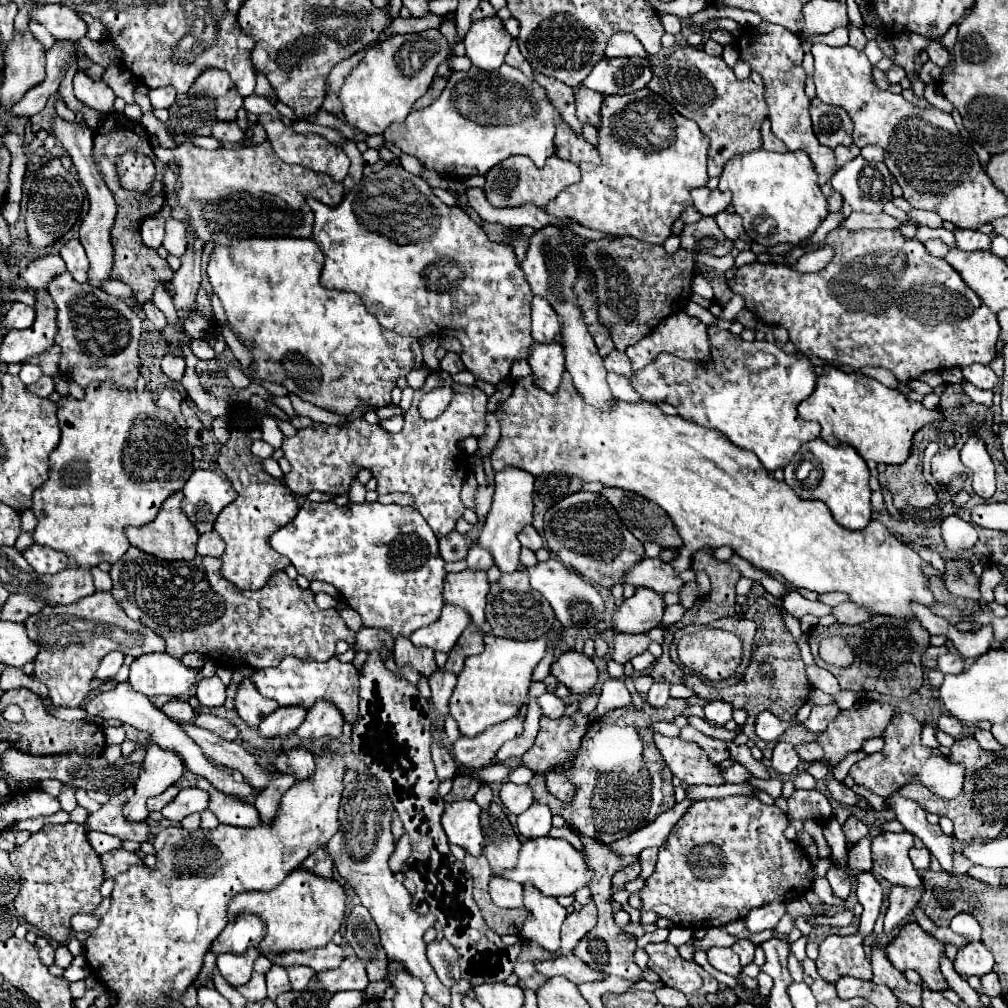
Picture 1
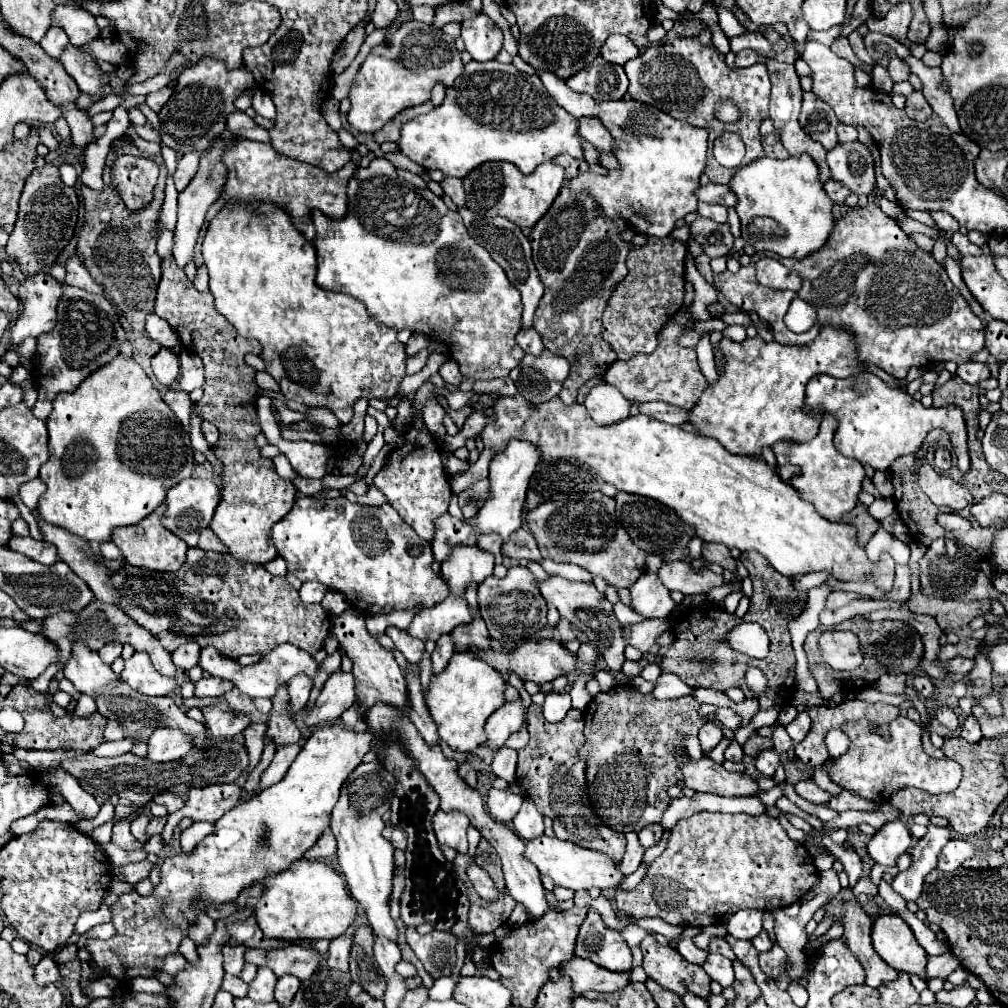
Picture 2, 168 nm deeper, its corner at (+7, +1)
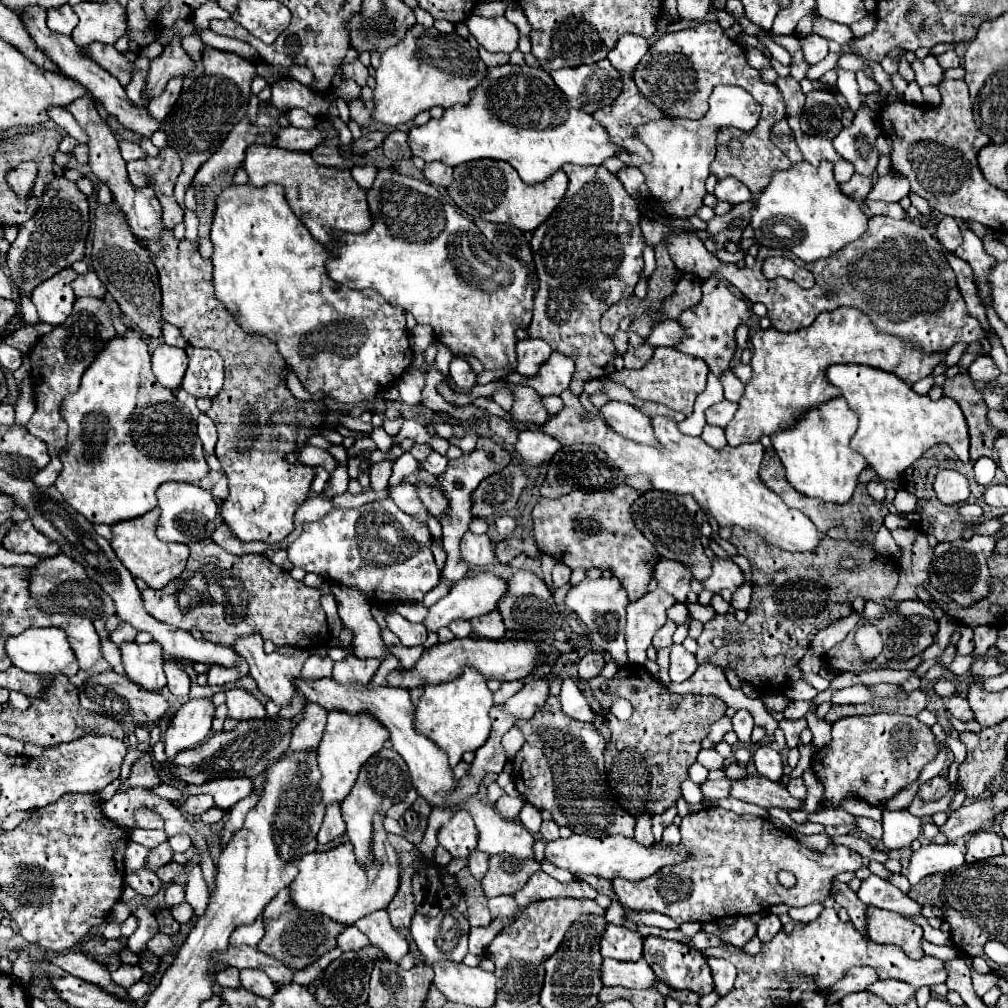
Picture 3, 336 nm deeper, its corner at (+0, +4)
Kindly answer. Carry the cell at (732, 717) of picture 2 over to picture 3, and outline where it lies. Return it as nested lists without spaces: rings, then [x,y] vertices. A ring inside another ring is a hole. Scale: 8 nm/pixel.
[[[738,710],[734,716],[732,716],[732,724],[734,724],[734,732],[738,736],[740,742],[750,742],[750,732],[754,728],[754,722],[752,722],[752,716],[748,710]]]

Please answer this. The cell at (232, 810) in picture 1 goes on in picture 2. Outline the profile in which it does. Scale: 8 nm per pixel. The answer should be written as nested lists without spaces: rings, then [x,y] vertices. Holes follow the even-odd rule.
[[[235,783],[211,785],[211,787],[203,787],[203,789],[193,787],[187,795],[187,805],[167,817],[161,837],[169,839],[173,835],[173,829],[179,825],[179,821],[183,817],[191,817],[193,821],[215,823],[229,809],[233,809],[239,799],[241,799],[241,787]]]

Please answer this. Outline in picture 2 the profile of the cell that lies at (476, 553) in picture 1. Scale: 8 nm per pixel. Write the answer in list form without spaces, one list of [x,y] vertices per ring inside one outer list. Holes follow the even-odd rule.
[[[479,535],[477,539],[477,545],[489,553],[495,555],[495,561],[501,563],[501,553],[499,553],[499,547],[501,547],[503,539],[499,539],[499,535]]]

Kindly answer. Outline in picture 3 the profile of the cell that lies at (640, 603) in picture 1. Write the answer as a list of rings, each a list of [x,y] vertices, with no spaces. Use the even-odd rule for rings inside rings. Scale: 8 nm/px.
[[[660,560],[654,568],[654,578],[658,588],[670,592],[676,602],[686,602],[686,594],[690,592],[690,570],[674,560]]]

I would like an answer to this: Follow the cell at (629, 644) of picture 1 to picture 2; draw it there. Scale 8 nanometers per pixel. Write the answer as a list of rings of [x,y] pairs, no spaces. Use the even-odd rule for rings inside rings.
[[[647,619],[641,621],[637,625],[631,625],[631,633],[629,633],[629,645],[641,649],[643,653],[649,653],[651,647],[655,645],[657,637],[667,631],[669,621],[667,619]]]

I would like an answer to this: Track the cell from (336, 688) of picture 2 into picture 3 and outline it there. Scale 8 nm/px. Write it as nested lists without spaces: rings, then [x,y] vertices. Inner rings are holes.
[[[350,656],[348,660],[336,662],[332,678],[338,684],[362,684],[366,686],[374,672],[378,670],[378,660],[358,660],[356,656]]]

